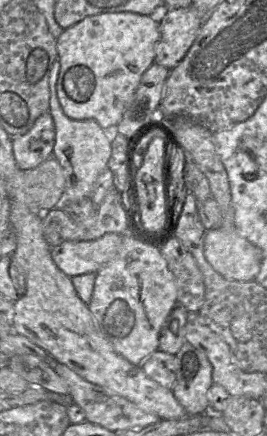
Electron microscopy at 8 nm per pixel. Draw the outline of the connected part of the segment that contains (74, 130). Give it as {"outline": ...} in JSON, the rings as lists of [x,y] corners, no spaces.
{"outline":[[[56,60],[53,63],[49,78],[49,113],[52,115],[55,126],[55,145],[52,156],[65,171],[66,185],[62,195],[62,202],[71,202],[81,198],[89,198],[98,177],[108,168],[108,162],[111,157],[111,132],[104,130],[93,119],[75,120],[64,113],[57,96],[59,72],[60,62]]]}

